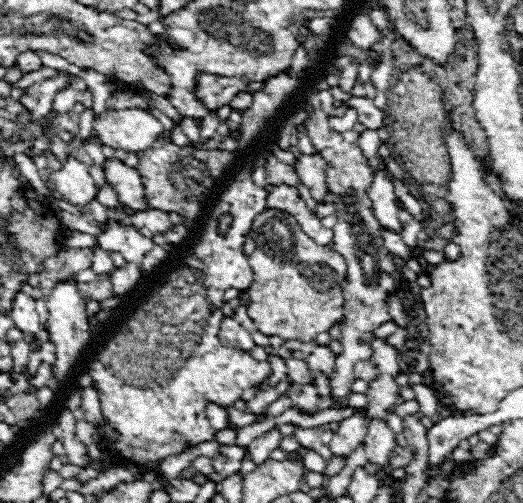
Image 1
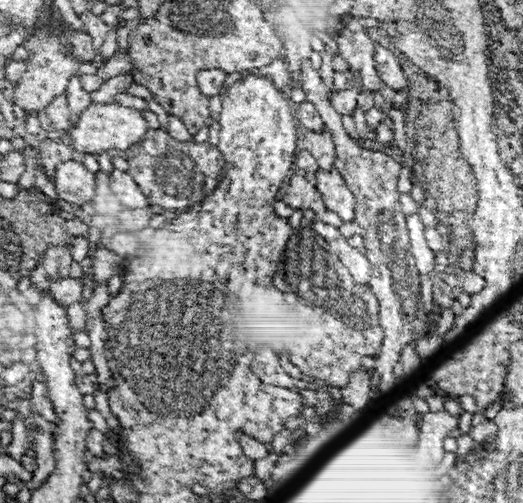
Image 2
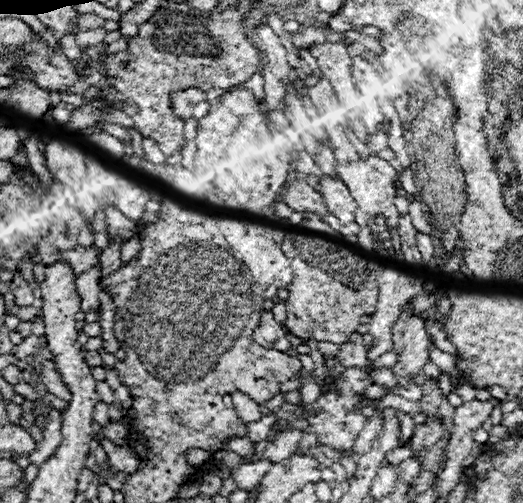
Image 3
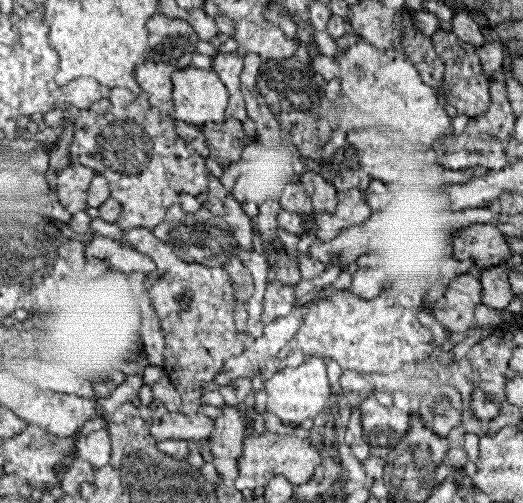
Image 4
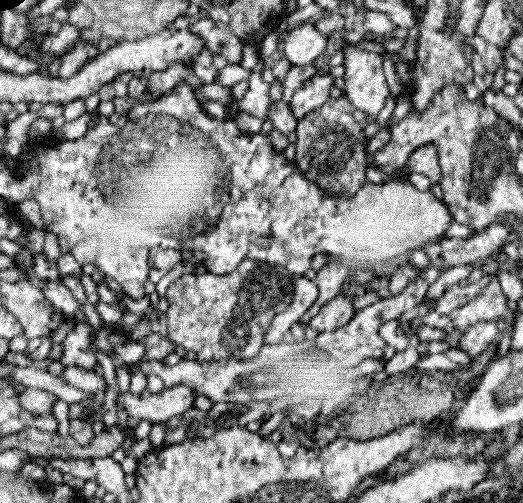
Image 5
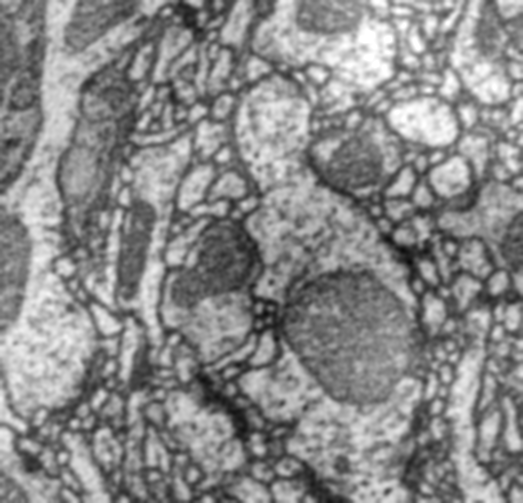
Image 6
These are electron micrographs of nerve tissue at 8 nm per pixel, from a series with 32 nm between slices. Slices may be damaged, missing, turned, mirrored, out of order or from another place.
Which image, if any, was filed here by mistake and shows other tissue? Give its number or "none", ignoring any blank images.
4

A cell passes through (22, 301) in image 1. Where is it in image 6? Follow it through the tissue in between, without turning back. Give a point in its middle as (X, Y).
(513, 316)

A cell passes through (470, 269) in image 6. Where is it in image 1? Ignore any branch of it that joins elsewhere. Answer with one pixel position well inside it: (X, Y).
(63, 269)

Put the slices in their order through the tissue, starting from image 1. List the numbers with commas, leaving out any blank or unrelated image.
1, 5, 3, 2, 6

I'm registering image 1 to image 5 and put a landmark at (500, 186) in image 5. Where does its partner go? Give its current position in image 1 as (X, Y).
(256, 19)

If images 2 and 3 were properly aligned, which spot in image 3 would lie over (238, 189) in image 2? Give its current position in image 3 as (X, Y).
(231, 191)

